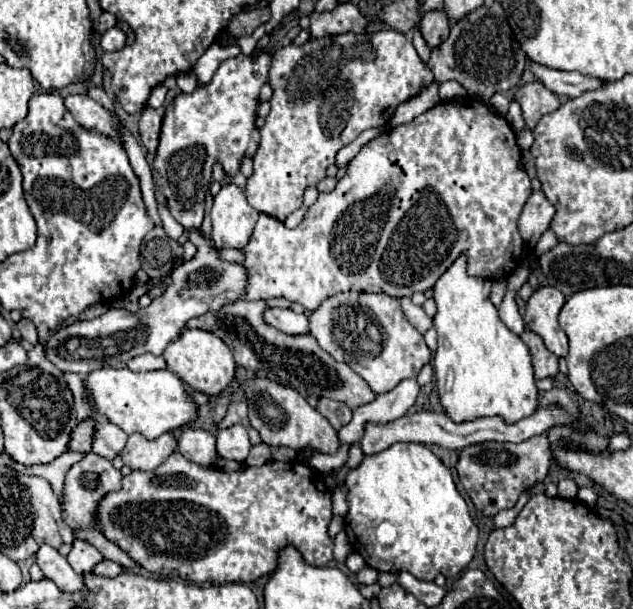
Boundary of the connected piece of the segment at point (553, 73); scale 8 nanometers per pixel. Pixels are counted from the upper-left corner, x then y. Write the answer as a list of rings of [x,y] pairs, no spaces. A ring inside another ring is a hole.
[[[529,61],[527,63],[529,71],[547,87],[551,89],[555,95],[565,95],[565,97],[579,97],[581,93],[585,91],[591,91],[591,89],[597,89],[603,85],[603,81],[599,79],[591,79],[591,77],[585,77],[581,73],[569,73],[569,71],[557,71],[557,69],[549,69],[549,67],[543,67],[539,63],[533,63]]]

